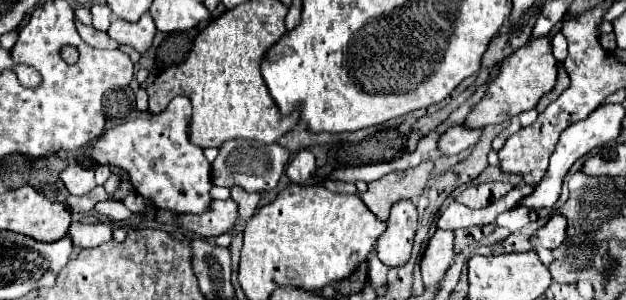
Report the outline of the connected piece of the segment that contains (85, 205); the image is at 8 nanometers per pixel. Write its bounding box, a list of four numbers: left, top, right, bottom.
[63,187,107,213]

